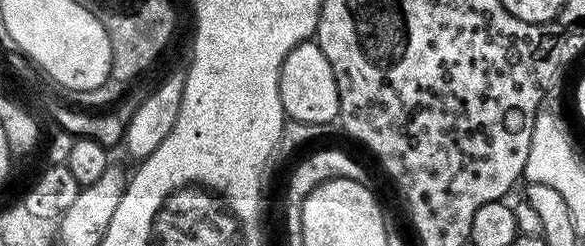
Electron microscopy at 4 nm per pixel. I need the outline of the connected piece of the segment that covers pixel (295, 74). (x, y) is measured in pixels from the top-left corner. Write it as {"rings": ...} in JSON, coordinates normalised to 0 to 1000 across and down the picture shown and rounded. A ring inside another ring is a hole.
{"rings":[[[530,159],[511,175],[484,240],[477,289],[477,402],[487,439],[489,480],[496,496],[532,500],[561,516],[579,476],[579,354],[573,337],[573,289],[559,256],[559,224],[542,187],[540,163]]]}

